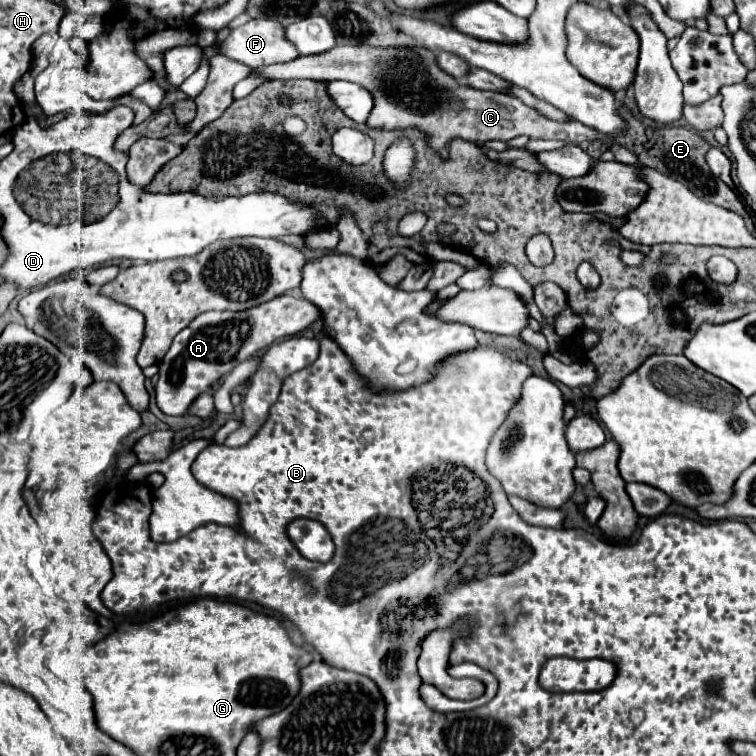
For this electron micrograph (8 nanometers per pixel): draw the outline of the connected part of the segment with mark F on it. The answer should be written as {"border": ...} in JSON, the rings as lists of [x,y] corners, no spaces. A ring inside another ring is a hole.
{"border":[[[255,19],[233,29],[219,45],[219,53],[249,67],[283,63],[299,57],[299,53],[283,41],[283,27],[267,19]]]}

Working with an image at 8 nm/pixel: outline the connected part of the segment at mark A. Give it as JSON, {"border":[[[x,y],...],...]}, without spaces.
{"border":[[[279,295],[263,305],[257,305],[257,307],[245,309],[245,311],[205,311],[205,313],[201,313],[173,339],[173,345],[167,351],[165,361],[163,359],[159,361],[159,381],[155,385],[157,407],[165,415],[185,415],[189,405],[203,391],[207,391],[219,377],[223,377],[225,373],[235,369],[239,363],[247,361],[259,349],[265,349],[279,339],[291,337],[291,335],[307,329],[311,323],[315,323],[319,319],[321,319],[321,311],[317,305],[313,305],[311,301],[307,301],[303,297],[293,297],[293,295]]]}

